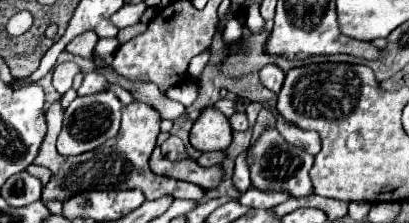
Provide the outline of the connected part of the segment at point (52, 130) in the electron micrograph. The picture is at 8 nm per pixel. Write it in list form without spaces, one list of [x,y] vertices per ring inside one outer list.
[[[60,101],[53,103],[46,112],[47,135],[45,135],[45,141],[41,143],[35,163],[49,167],[53,171],[53,177],[43,187],[41,199],[63,201],[69,195],[75,195],[83,189],[85,191],[87,189],[141,189],[147,199],[159,199],[165,193],[173,195],[175,199],[199,201],[205,197],[207,189],[201,189],[199,185],[193,185],[189,181],[173,181],[169,177],[157,177],[149,169],[149,157],[151,157],[151,153],[155,149],[155,141],[161,133],[161,125],[159,125],[161,115],[151,105],[147,105],[143,101],[125,105],[119,135],[113,137],[111,141],[107,141],[105,145],[101,145],[97,149],[97,155],[95,155],[95,149],[81,153],[77,157],[65,157],[61,153],[57,153],[56,141],[63,127],[63,114],[64,110],[61,109]]]

